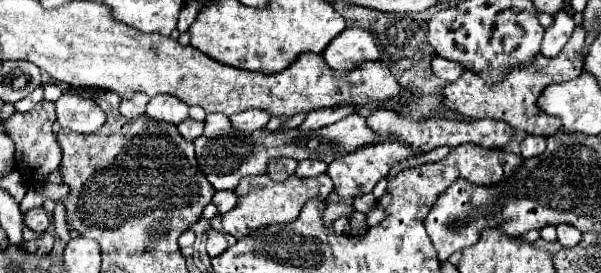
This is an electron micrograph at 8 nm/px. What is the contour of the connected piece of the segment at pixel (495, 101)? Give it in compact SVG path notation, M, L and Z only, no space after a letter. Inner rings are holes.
M578 26L572 34L572 38L568 40L568 44L564 46L564 50L556 56L556 58L544 58L544 56L538 56L534 60L534 64L527 65L520 70L510 70L508 76L504 78L502 84L496 84L496 86L488 86L476 72L470 74L470 72L464 72L456 82L450 82L444 86L442 92L442 102L448 110L454 110L462 116L468 116L468 118L474 118L474 120L480 120L480 118L492 118L492 120L504 120L506 124L510 124L514 130L520 130L520 132L528 132L528 134L534 134L534 136L552 136L556 130L562 128L562 122L560 118L556 116L548 116L544 114L538 106L536 106L536 98L540 96L540 92L548 86L548 84L554 84L554 82L566 82L566 80L572 80L576 76L582 74L582 66L584 66L584 60L578 52L582 52L582 46L584 46L584 28Z

